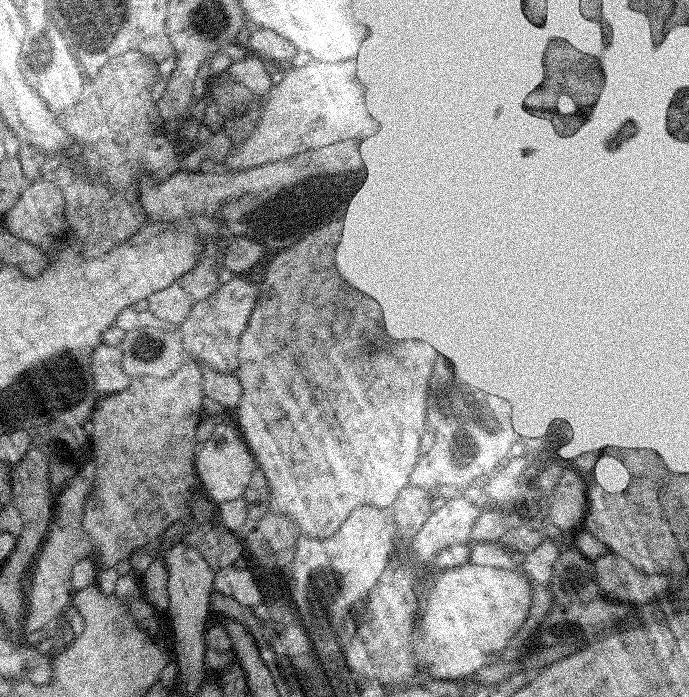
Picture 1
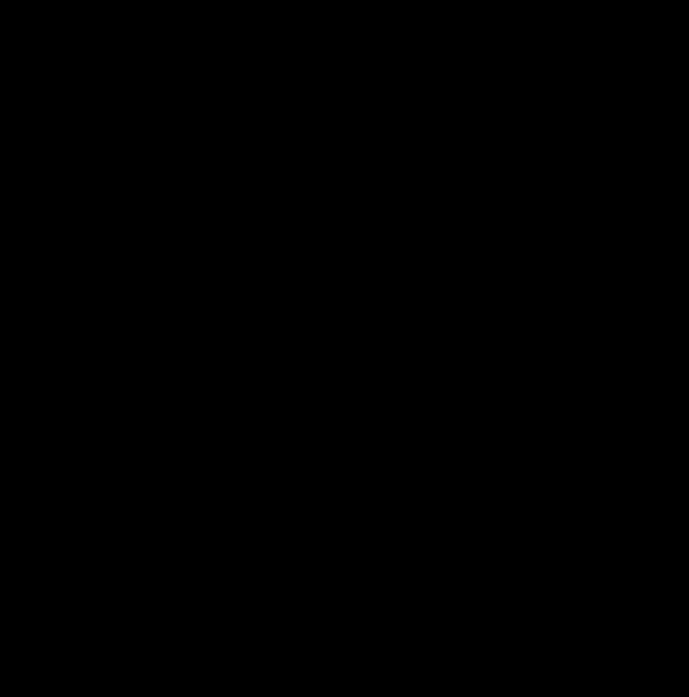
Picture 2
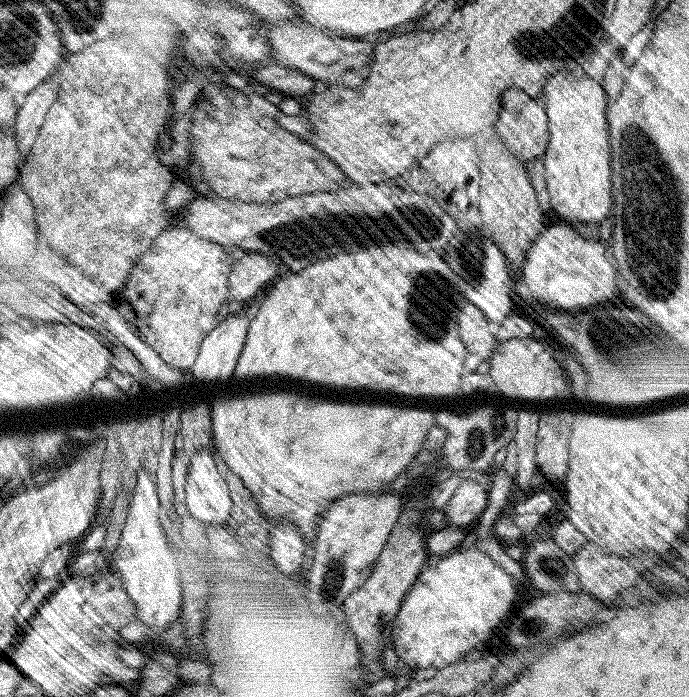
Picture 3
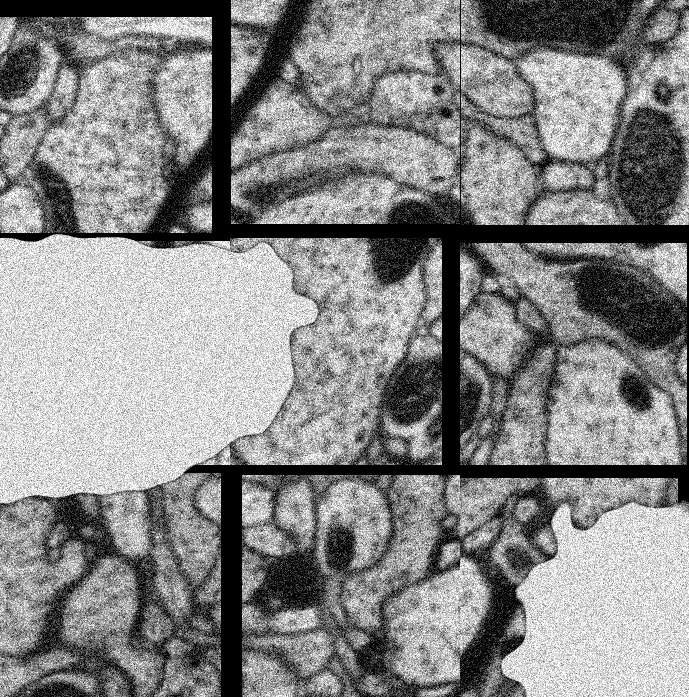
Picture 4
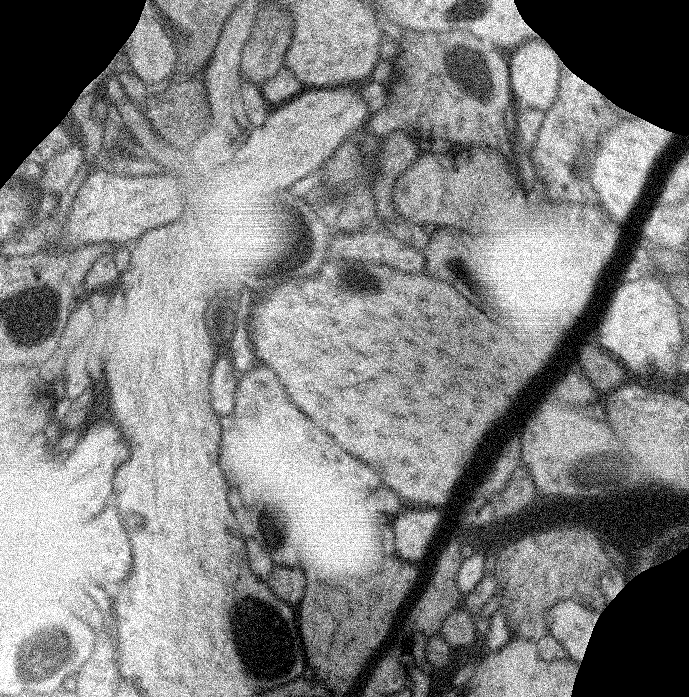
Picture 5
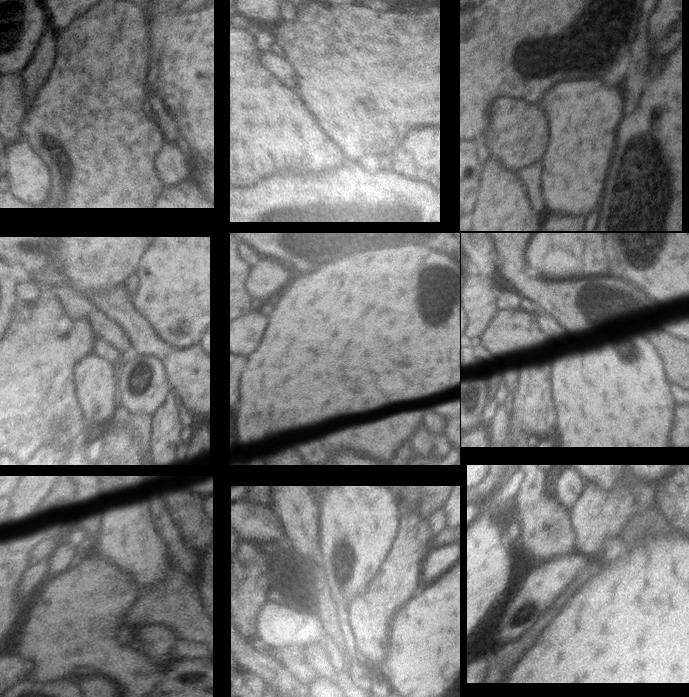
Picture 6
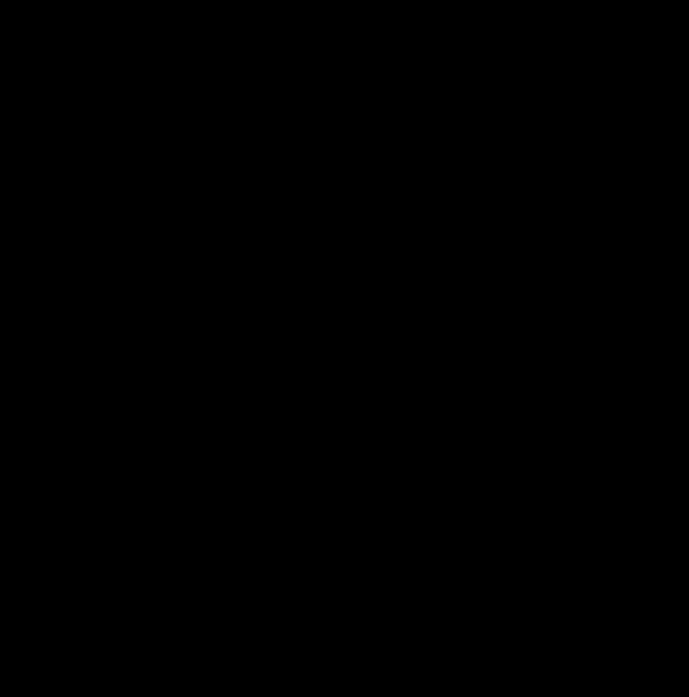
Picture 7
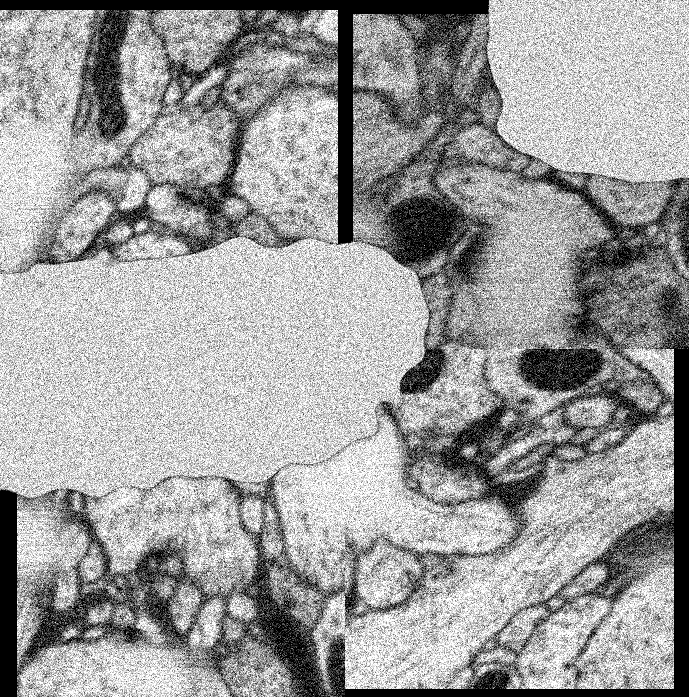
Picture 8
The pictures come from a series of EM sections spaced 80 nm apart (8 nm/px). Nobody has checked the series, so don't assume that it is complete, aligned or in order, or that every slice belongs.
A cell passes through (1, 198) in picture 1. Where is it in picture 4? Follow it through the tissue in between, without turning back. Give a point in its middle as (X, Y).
(17, 150)

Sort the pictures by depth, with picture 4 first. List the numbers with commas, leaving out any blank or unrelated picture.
4, 6, 3, 1, 8, 5

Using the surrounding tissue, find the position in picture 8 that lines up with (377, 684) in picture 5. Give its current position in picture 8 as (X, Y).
(118, 535)

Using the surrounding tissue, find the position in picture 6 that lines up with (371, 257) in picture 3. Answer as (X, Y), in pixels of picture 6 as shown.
(381, 259)

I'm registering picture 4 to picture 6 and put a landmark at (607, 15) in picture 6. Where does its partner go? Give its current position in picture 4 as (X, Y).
(608, 0)

